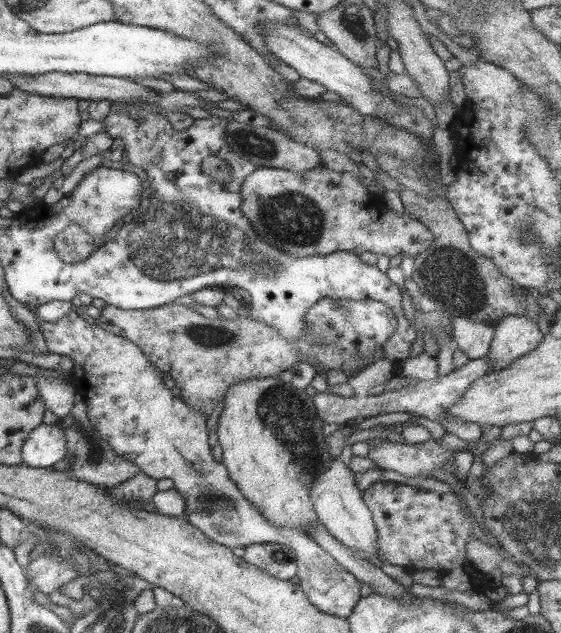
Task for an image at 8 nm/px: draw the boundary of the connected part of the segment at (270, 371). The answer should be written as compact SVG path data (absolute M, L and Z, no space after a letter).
M334 298L320 299L318 303L314 303L308 308L303 321L305 321L305 332L298 339L288 339L270 324L259 322L251 315L238 315L231 320L211 319L202 316L196 309L182 301L148 310L124 310L107 305L101 310L95 324L133 341L156 370L170 374L175 381L175 386L180 388L181 400L189 405L190 409L210 415L230 384L250 378L278 378L296 363L312 364L316 374L323 376L326 376L328 370L341 371L348 377L356 376L358 368L366 368L384 358L382 349L391 335L394 335L398 322L395 311L384 303L370 301L370 299L352 301L352 299Z

